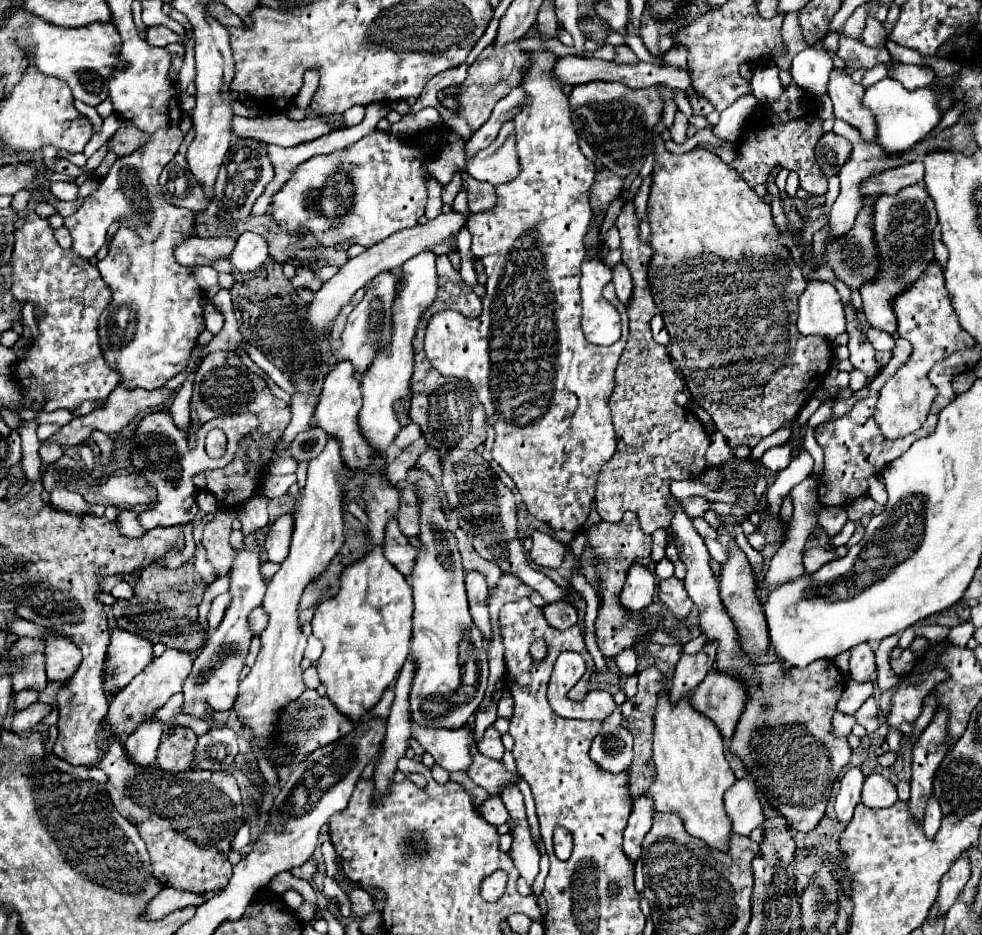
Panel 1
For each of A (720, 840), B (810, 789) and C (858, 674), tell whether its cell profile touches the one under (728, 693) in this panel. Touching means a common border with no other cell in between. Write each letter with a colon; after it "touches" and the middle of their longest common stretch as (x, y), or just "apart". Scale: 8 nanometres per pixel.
A: touches (708, 718)
B: touches (745, 698)
C: apart

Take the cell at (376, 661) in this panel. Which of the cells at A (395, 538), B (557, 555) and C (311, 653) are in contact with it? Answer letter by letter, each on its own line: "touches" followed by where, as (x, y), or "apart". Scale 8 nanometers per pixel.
A: touches (392, 563)
B: apart
C: touches (321, 643)

